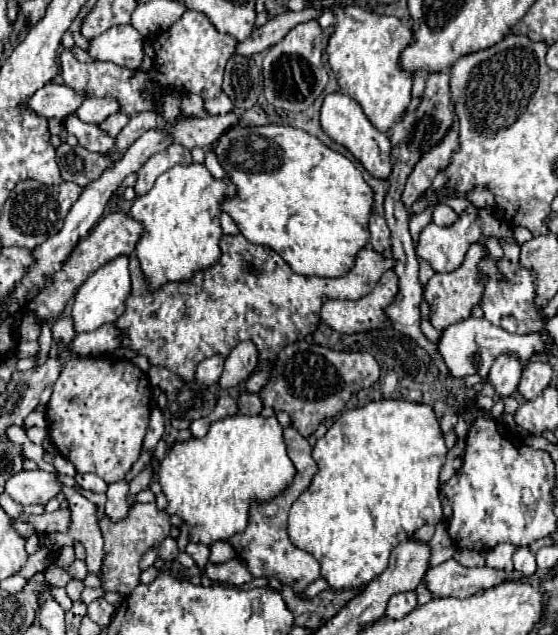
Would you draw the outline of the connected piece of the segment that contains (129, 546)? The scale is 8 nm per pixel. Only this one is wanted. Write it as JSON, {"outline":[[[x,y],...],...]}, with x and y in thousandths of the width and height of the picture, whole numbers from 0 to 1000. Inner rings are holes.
{"outline":[[[242,792],[228,814],[203,824],[192,811],[177,820],[188,846],[188,877],[185,877],[185,902],[206,902],[206,928],[213,937],[231,937],[249,918],[249,883],[256,871],[271,861],[281,861],[306,833],[303,811],[296,805],[281,805],[278,792]]]}

